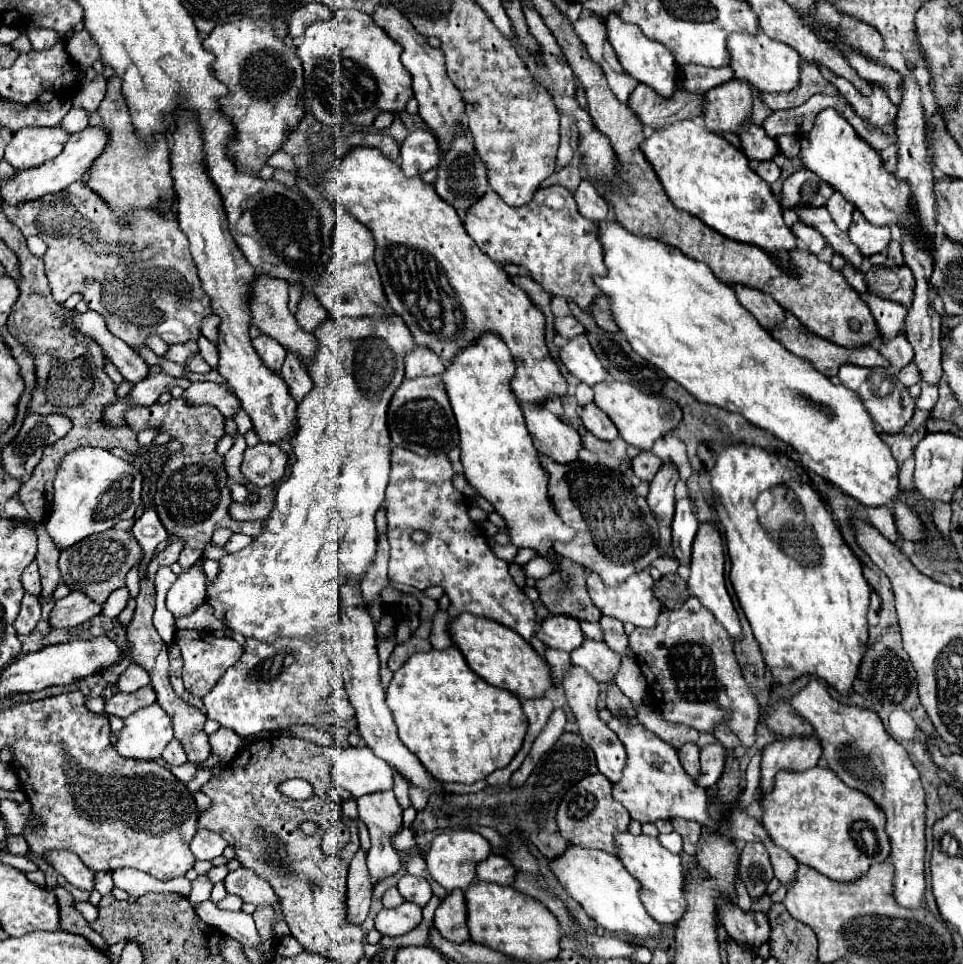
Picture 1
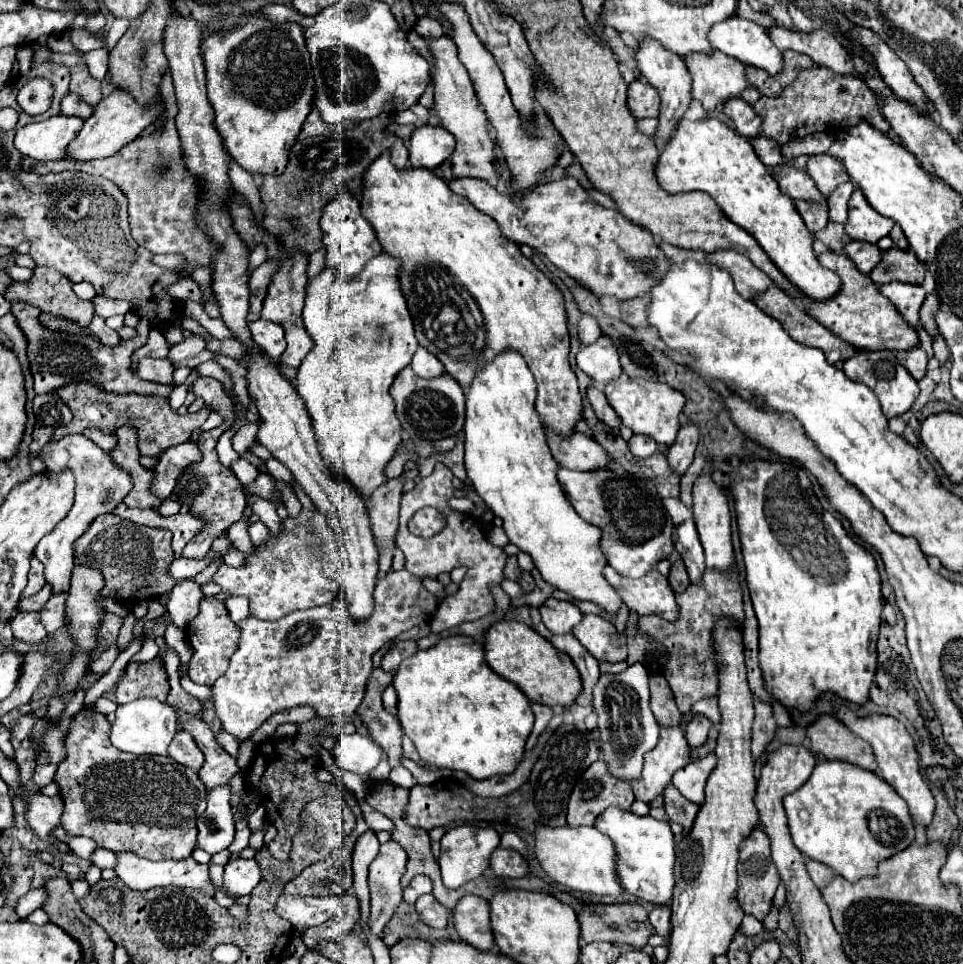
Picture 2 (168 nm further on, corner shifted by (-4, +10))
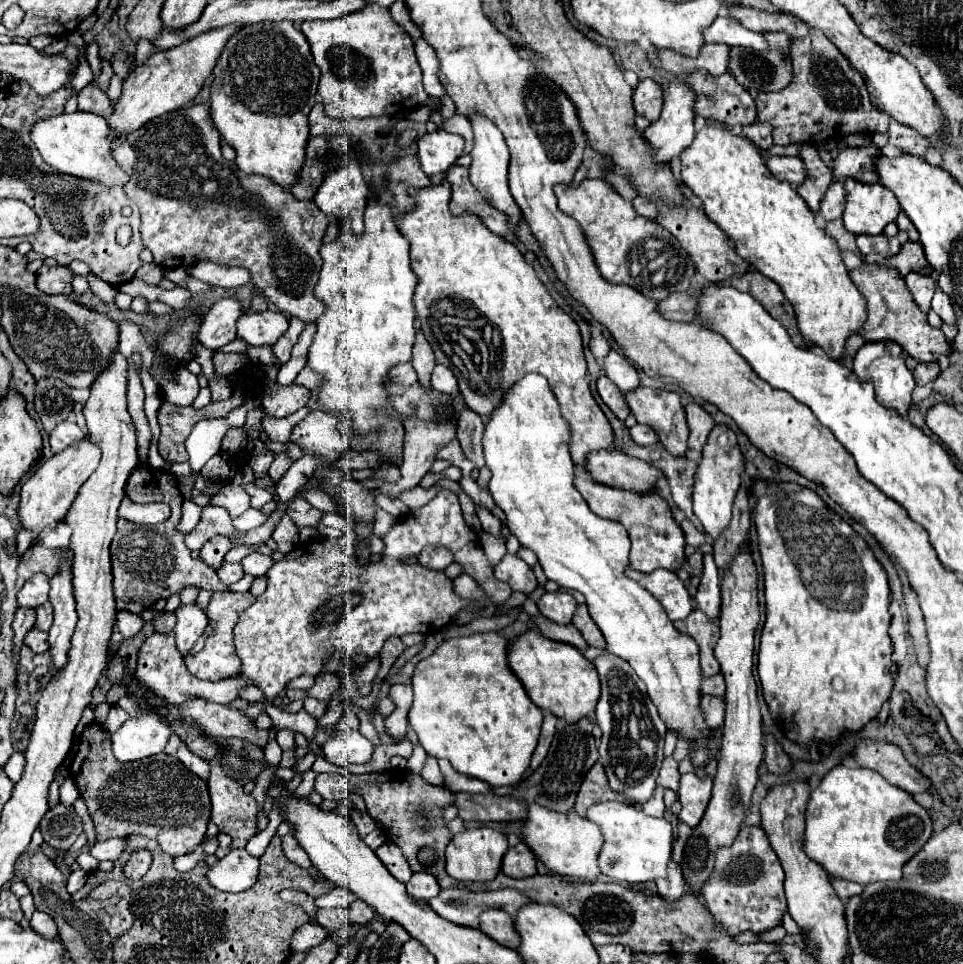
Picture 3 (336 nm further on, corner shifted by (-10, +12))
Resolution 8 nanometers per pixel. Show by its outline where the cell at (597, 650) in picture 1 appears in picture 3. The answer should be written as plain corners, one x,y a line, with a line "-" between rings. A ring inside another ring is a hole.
581,604
573,616
573,624
579,628
579,632
583,634
583,638
587,640
589,646
595,646
595,648
601,648
605,650
605,638
601,634
601,630
597,628
597,624
593,622
593,618
589,616
589,610
585,604

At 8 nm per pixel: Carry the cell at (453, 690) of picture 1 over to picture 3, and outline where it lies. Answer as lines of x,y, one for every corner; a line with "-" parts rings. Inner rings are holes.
497,632
471,634
445,640
431,656
415,666
411,678
413,706
409,710
409,724
415,730
419,744
433,758
445,758
457,772
479,778
491,786
515,784
529,768
533,750
537,746
543,724
541,710
527,696
521,680
507,664
509,642

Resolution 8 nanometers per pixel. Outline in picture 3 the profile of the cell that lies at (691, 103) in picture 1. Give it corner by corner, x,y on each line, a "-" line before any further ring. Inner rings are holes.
651,78
641,80
633,92
633,106
639,116
651,122
657,120
657,116
661,114
661,106
663,106
661,86

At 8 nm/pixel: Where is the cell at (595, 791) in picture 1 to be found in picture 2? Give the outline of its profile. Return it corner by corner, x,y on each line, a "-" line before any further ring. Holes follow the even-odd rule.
597,760
585,770
575,784
567,806
569,826
593,826
595,818
611,804
629,810
635,796
627,782
613,778
603,760

